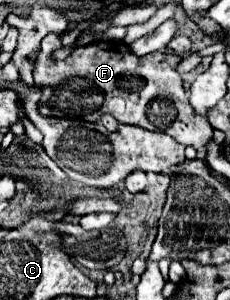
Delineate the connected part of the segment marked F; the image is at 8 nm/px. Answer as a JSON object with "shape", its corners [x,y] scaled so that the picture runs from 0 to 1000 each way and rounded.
{"shape":[[[204,117],[178,137],[178,177],[143,230],[152,290],[178,297],[178,330],[161,343],[178,383],[413,410],[448,377],[483,377],[535,417],[700,437],[804,490],[848,490],[857,530],[900,550],[900,477],[926,457],[926,423],[900,390],[848,377],[822,343],[787,283],[787,250],[761,237],[787,190],[735,177],[578,190],[535,137],[439,137],[326,163],[317,183],[248,203],[230,197],[248,150],[257,123]]]}

